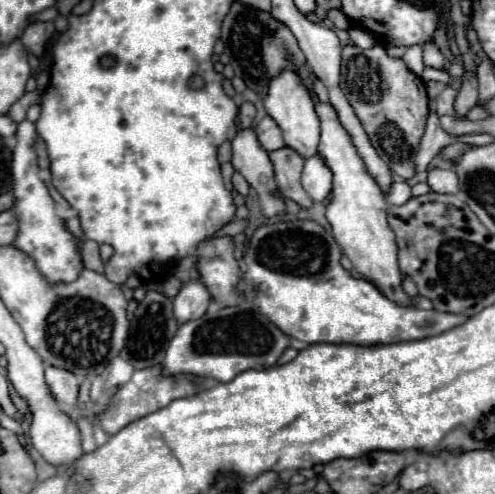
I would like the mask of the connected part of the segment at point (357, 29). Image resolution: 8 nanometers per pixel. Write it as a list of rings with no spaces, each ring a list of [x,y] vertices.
[[[352,26],[352,28],[348,30],[348,34],[350,34],[352,42],[354,42],[358,48],[362,48],[362,50],[366,50],[366,48],[370,48],[370,46],[376,44],[376,42],[374,42],[374,34],[370,34],[368,30],[362,30],[362,26]]]

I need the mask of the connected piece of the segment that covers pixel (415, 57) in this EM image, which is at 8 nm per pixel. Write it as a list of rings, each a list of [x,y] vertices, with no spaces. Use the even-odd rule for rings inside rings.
[[[410,46],[410,48],[406,50],[406,54],[402,56],[402,60],[406,62],[406,66],[408,66],[414,74],[422,76],[422,70],[424,70],[424,62],[422,62],[422,46]]]

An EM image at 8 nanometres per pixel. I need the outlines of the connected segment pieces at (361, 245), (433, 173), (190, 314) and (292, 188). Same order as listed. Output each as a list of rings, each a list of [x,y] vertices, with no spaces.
[[[316,102],[316,112],[322,120],[322,138],[320,138],[318,154],[326,160],[328,168],[334,174],[332,196],[326,208],[326,218],[332,224],[336,242],[352,262],[350,274],[372,282],[386,298],[390,298],[398,306],[412,306],[412,298],[402,290],[402,272],[398,270],[396,234],[386,220],[386,210],[390,204],[386,202],[374,178],[366,172],[364,162],[358,156],[348,132],[338,122],[334,108],[330,104]]]
[[[430,170],[428,186],[438,194],[458,194],[458,176],[452,170]]]
[[[192,278],[188,284],[182,286],[178,296],[174,298],[174,318],[178,324],[200,318],[210,304],[210,294],[206,286],[198,280]]]
[[[284,146],[280,150],[270,152],[270,160],[274,164],[276,184],[278,184],[280,194],[288,200],[294,200],[302,208],[310,208],[312,198],[306,194],[306,190],[300,184],[304,158],[296,150],[290,150],[288,146]]]

